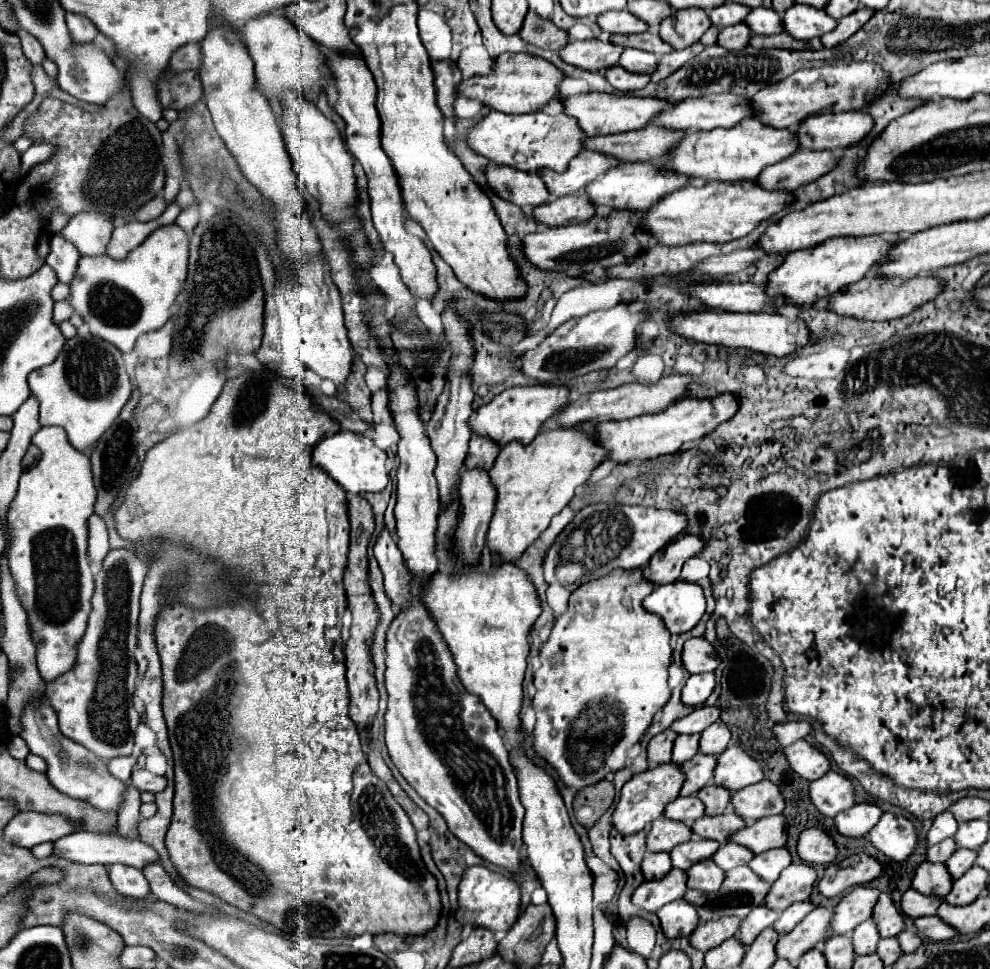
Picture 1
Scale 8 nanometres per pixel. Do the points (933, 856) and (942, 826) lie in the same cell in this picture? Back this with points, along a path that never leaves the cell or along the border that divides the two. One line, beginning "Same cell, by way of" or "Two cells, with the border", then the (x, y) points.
Two cells, with the border (929, 847), (933, 846), (934, 844), (939, 844), (940, 842), (947, 840), (948, 838), (953, 838)

